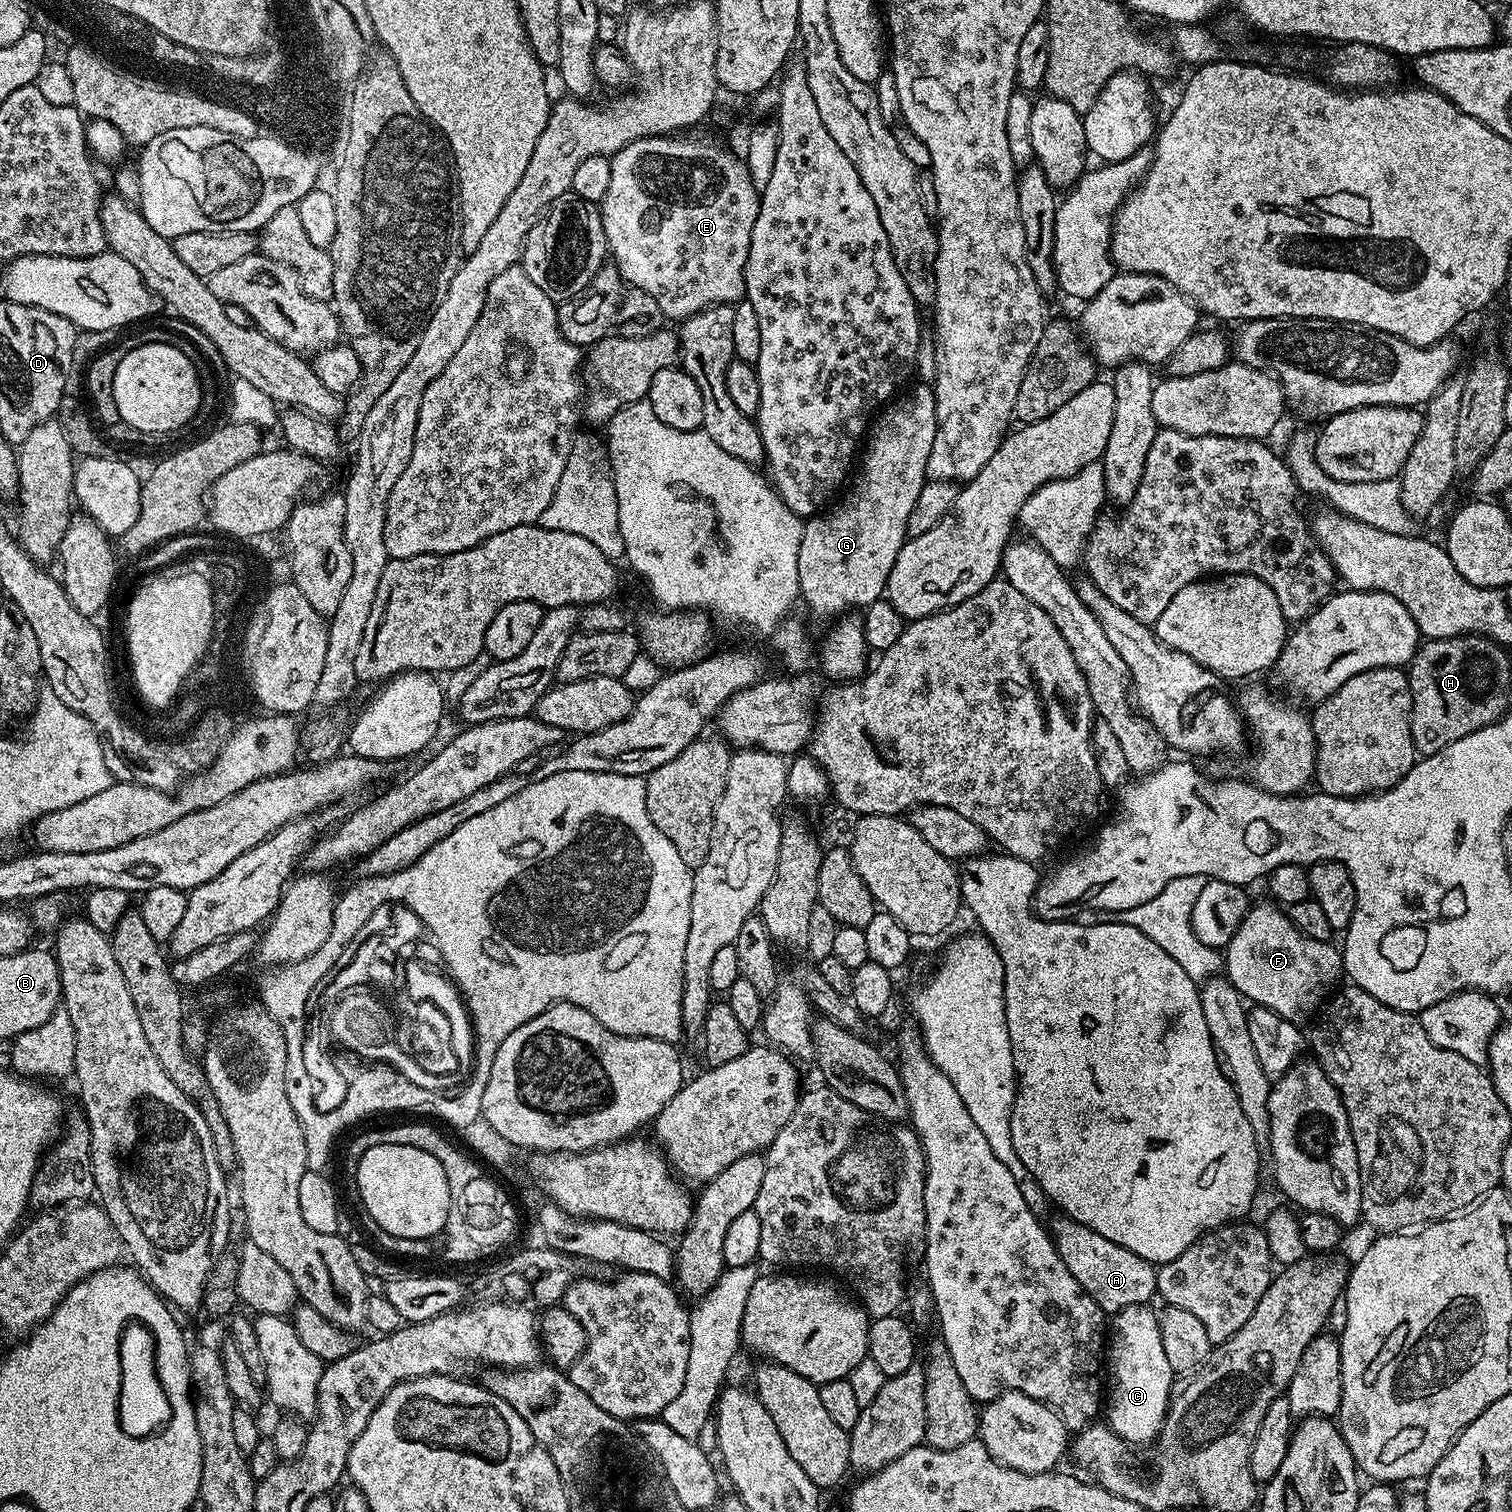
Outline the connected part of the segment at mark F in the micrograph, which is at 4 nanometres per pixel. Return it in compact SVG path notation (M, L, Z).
M1275 902L1267 903L1253 903L1242 918L1242 924L1238 926L1226 949L1226 975L1245 1001L1274 1010L1274 1014L1300 1024L1312 1011L1315 1013L1325 1003L1326 997L1333 991L1332 983L1342 976L1342 952L1337 945L1335 948L1335 943L1315 940L1302 934L1302 930L1294 926L1294 922L1281 905Z

